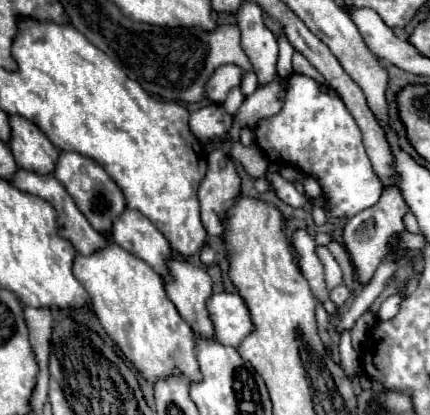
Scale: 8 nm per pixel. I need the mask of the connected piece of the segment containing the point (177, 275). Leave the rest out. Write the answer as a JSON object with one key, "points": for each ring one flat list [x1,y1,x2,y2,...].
{"points":[[182,258,170,260,174,282,164,284,168,298,174,302,180,316,202,338,216,338,212,334,212,320,208,318,208,298,212,296,212,280,206,270,188,264]]}

